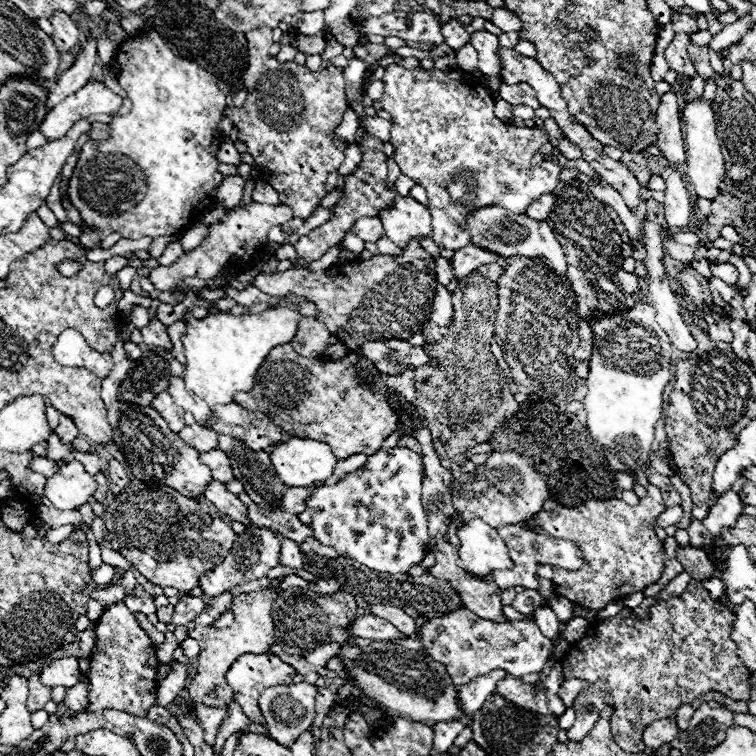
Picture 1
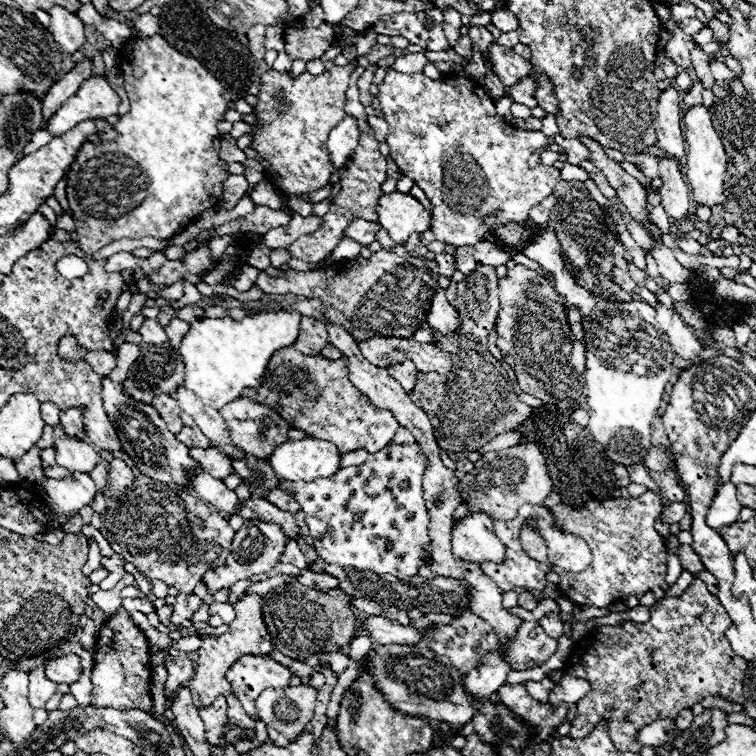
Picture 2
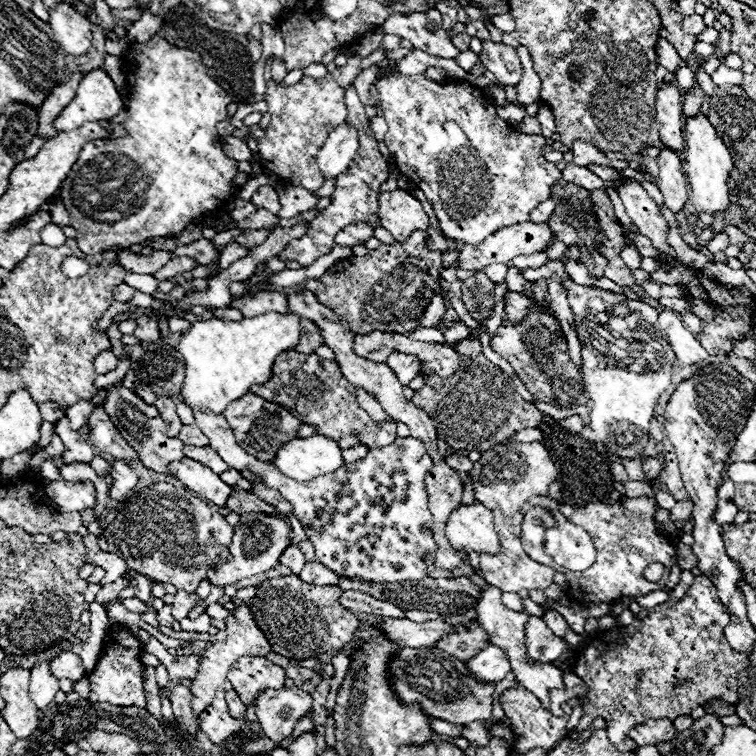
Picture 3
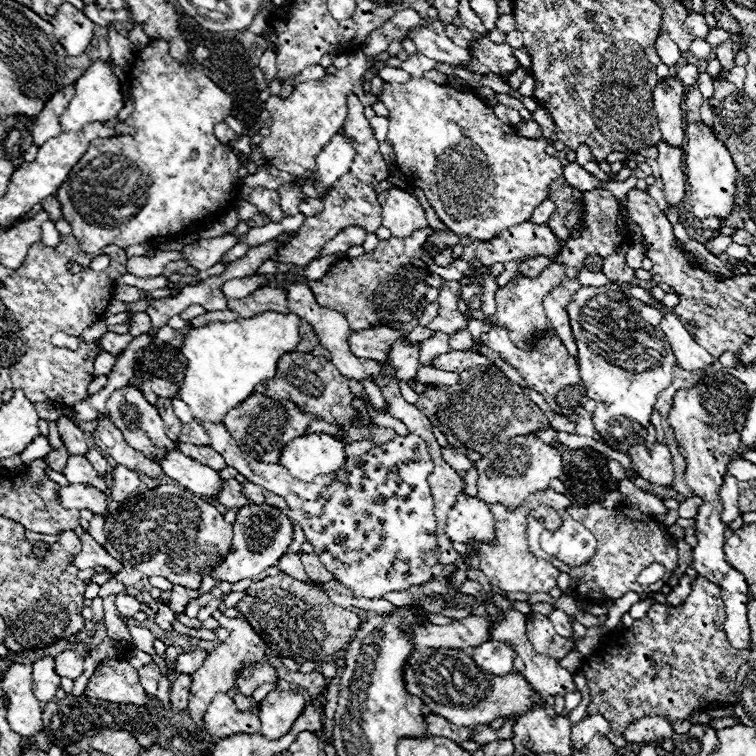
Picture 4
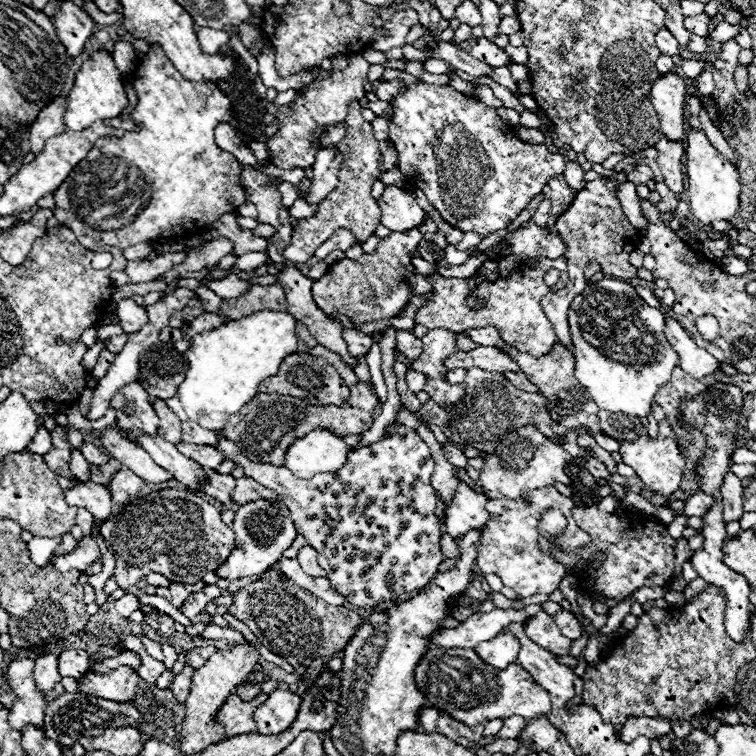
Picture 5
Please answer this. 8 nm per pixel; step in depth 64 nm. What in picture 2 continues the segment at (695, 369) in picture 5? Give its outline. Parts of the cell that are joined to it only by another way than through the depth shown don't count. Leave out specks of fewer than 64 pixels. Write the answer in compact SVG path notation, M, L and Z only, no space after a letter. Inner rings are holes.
M660 286L656 292L658 308L656 308L656 322L658 328L668 336L668 342L672 344L674 352L682 356L684 360L696 360L702 356L702 344L700 340L690 332L690 328L684 324L682 316L674 310L672 298L664 292Z

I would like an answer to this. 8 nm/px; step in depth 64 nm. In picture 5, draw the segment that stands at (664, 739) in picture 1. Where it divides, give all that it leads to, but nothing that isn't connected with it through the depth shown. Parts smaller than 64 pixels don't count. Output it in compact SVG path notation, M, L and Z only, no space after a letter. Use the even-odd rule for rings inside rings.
M632 716L624 722L620 736L624 742L632 742L638 736L646 736L648 740L656 740L658 736L664 736L670 732L670 722L662 720L662 718L638 718Z

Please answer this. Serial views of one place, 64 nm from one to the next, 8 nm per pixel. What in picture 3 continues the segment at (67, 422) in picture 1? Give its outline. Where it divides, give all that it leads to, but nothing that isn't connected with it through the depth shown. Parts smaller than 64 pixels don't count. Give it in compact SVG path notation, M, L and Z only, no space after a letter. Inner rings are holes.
M106 390L96 392L92 400L82 400L70 408L66 408L66 418L70 420L70 426L74 430L80 430L84 424L88 424L88 418L96 406L102 406L106 400Z

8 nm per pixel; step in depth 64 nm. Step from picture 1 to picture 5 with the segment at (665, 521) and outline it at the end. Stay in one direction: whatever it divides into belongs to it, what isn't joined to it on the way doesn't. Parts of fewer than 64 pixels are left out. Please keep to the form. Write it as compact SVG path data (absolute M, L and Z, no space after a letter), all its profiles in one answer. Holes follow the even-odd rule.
M698 490L694 496L690 496L686 500L684 514L688 514L688 516L704 516L714 504L716 504L714 496L708 496L708 494L704 494L704 492Z

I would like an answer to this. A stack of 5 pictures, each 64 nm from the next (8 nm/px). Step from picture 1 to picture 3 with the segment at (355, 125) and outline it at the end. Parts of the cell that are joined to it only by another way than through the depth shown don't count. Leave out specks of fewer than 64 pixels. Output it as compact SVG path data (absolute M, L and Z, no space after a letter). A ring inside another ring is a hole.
M348 124L338 126L332 130L318 152L318 164L326 180L338 178L344 170L348 170L350 162L354 160L358 150L358 136L356 130Z

